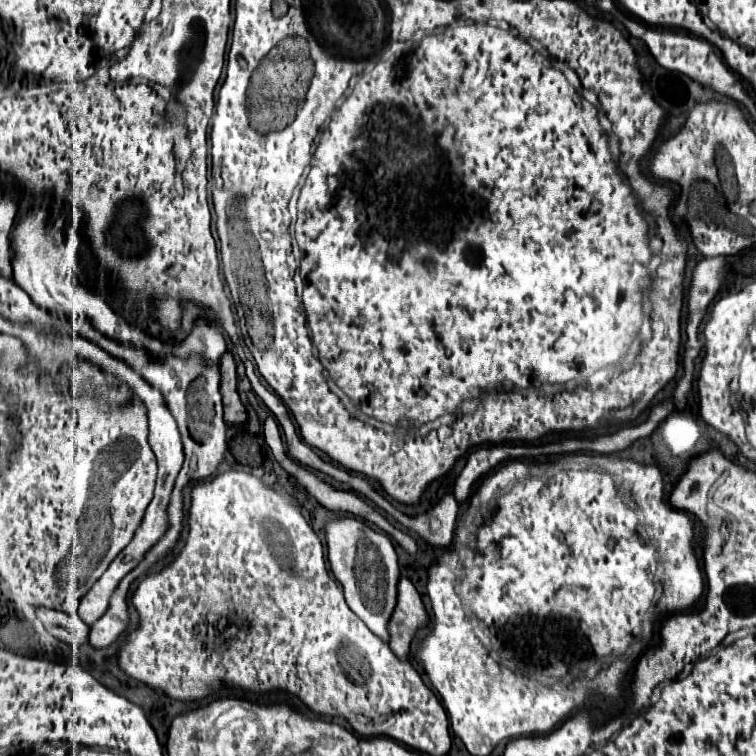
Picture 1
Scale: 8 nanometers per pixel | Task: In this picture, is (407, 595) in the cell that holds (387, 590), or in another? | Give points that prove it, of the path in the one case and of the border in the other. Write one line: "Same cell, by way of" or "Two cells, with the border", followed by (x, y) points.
Two cells, with the border (389, 643), (388, 623), (391, 621), (392, 615), (394, 614), (397, 605), (398, 585), (401, 576)

